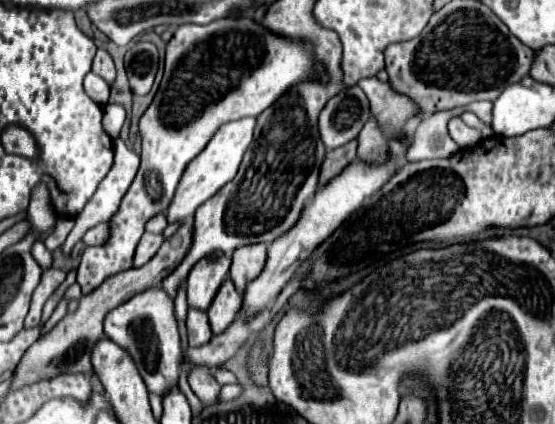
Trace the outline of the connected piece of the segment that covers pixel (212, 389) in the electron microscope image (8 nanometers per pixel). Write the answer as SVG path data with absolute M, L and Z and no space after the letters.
M191 366L187 382L193 390L193 394L203 402L203 404L215 404L219 396L219 384L213 378L213 370L209 366Z

